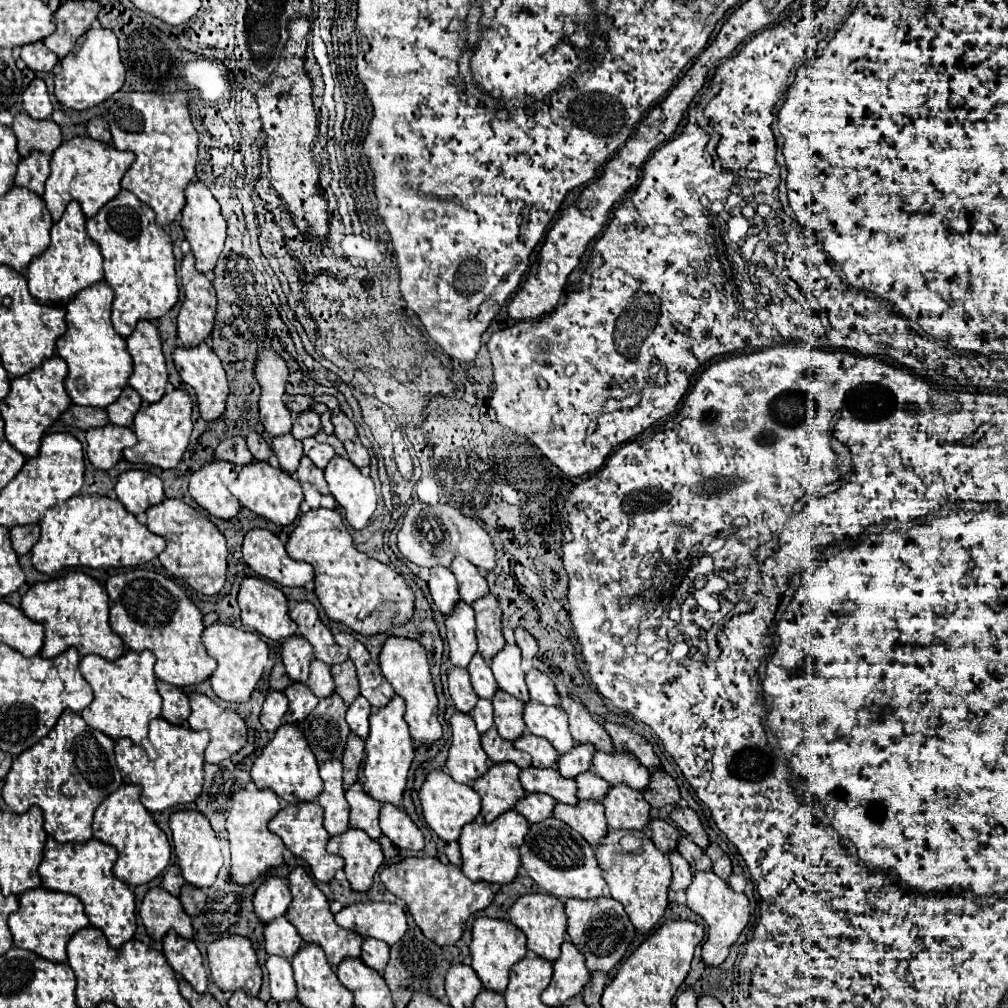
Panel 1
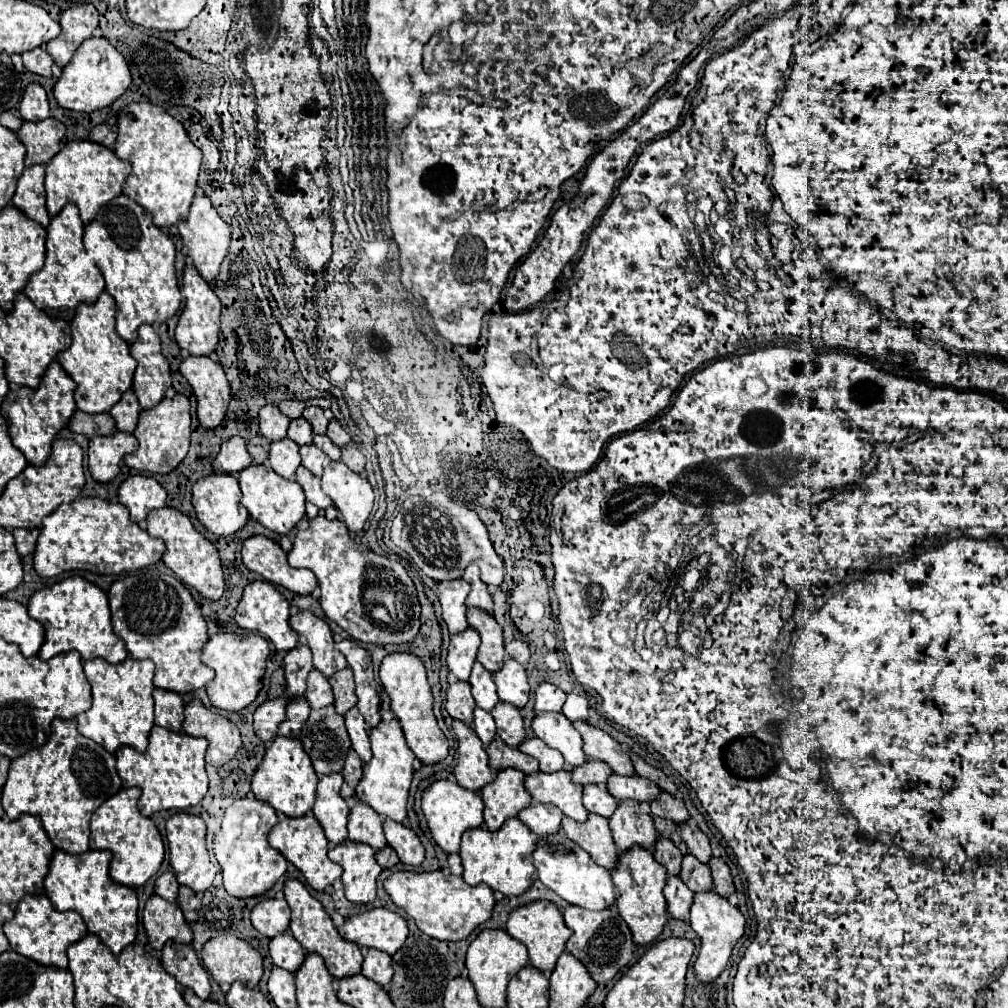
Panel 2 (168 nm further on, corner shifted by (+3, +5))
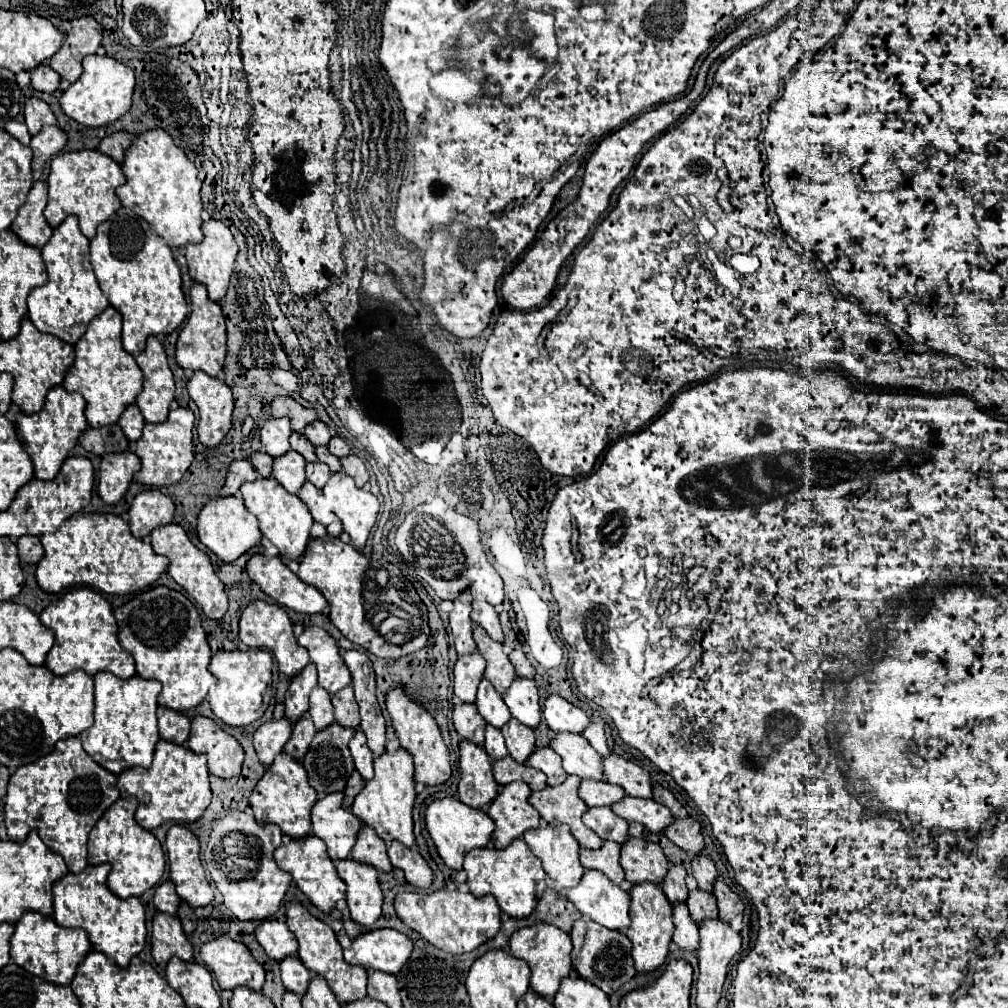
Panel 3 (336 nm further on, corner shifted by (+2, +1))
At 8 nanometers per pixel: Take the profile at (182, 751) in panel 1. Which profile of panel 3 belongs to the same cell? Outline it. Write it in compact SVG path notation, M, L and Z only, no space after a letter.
M158 742L154 752L154 762L148 770L130 768L118 776L120 798L126 794L138 800L136 822L144 830L154 830L164 822L196 822L210 804L210 782L206 756L194 754L184 746L174 746L172 742Z

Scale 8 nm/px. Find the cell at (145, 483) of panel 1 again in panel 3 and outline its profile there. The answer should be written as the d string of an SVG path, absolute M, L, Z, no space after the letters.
M160 490L140 492L128 510L130 530L136 538L146 538L154 528L170 524L174 516L174 502Z

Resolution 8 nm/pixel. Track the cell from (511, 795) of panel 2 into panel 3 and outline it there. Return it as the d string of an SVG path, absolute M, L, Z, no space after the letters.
M512 782L504 786L498 798L488 808L488 816L494 820L496 830L492 846L502 850L510 846L516 838L522 838L526 830L540 826L540 814L528 802L530 788L524 782Z

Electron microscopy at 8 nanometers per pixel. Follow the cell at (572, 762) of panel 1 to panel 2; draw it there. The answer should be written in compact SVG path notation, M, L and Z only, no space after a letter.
M589 758L583 766L577 766L577 768L571 770L571 778L577 784L589 784L589 782L593 782L593 784L605 784L607 776L611 772L613 770L609 770L609 766L605 766L605 762Z

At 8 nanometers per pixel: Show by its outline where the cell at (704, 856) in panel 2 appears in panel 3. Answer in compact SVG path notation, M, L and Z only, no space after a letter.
M704 856L694 858L694 860L692 860L692 876L696 878L696 884L698 884L700 890L712 894L714 880L716 880L716 876L718 876L716 866L714 866L712 860L706 860Z

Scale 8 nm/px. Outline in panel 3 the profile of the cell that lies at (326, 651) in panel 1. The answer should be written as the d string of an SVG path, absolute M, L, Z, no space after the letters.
M310 626L300 634L298 644L308 650L310 662L318 670L318 686L322 686L328 694L336 694L352 682L338 646L326 630Z

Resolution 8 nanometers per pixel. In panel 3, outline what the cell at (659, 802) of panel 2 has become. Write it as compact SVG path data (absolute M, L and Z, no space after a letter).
M692 818L674 820L674 826L670 826L670 830L666 830L666 838L672 840L678 848L682 848L694 856L702 854L702 850L704 850L704 838L700 832L700 824Z

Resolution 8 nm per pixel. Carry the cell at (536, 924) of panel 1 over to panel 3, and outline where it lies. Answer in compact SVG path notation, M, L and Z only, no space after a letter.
M538 922L530 928L522 928L522 930L514 932L510 938L510 954L514 954L514 958L520 958L530 966L530 970L532 970L530 988L536 994L540 994L542 998L554 998L560 988L560 980L572 972L570 952L572 952L570 936L566 932L562 932L560 928L556 928L552 924L544 924L544 922Z

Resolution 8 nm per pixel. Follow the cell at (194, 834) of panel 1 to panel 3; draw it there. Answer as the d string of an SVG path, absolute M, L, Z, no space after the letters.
M174 824L166 834L166 852L170 880L176 886L176 894L192 908L208 906L214 894L200 862L200 844L196 836L190 830Z

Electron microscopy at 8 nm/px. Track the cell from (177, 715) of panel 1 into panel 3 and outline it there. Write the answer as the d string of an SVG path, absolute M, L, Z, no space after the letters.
M158 706L158 730L162 740L172 744L184 744L190 734L190 720L184 714Z

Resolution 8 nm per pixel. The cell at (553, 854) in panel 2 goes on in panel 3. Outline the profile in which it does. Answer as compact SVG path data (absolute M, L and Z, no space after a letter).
M586 870L582 882L570 888L566 898L582 912L582 916L600 926L620 932L630 926L630 894L598 870Z

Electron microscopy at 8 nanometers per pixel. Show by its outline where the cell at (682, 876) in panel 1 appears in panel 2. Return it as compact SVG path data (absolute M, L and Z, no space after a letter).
M669 876L665 886L665 898L667 898L667 910L673 918L689 920L689 906L693 902L693 890L685 886L681 876Z

